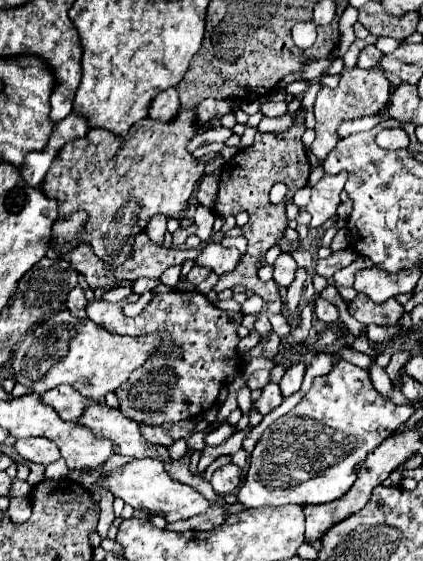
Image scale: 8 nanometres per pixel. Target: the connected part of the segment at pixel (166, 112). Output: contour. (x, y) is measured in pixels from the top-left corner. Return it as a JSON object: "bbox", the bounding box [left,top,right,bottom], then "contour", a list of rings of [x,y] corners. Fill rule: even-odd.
{"bbox":[149,87,179,123],"contour":[[[171,87],[171,89],[165,89],[163,93],[159,93],[153,103],[151,103],[151,109],[149,109],[149,117],[151,119],[157,119],[161,123],[169,123],[169,119],[175,119],[177,111],[179,111],[179,97],[177,97],[177,91]]]}

